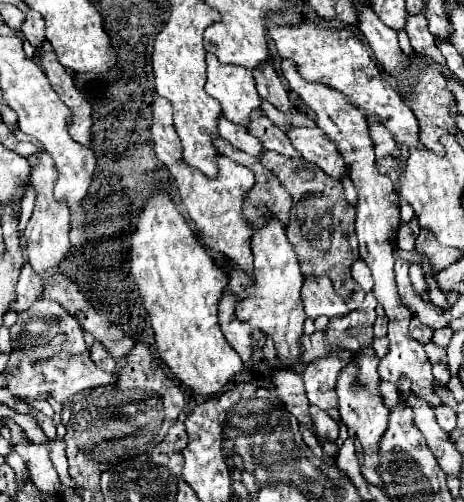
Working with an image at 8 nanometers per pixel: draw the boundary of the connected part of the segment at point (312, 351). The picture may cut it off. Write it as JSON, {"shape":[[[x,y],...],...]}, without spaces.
{"shape":[[[372,292],[364,298],[364,308],[352,310],[344,318],[332,318],[328,322],[328,330],[314,332],[310,336],[302,336],[304,362],[312,362],[316,358],[324,358],[332,350],[350,350],[372,346],[372,324],[376,320],[376,298]]]}

